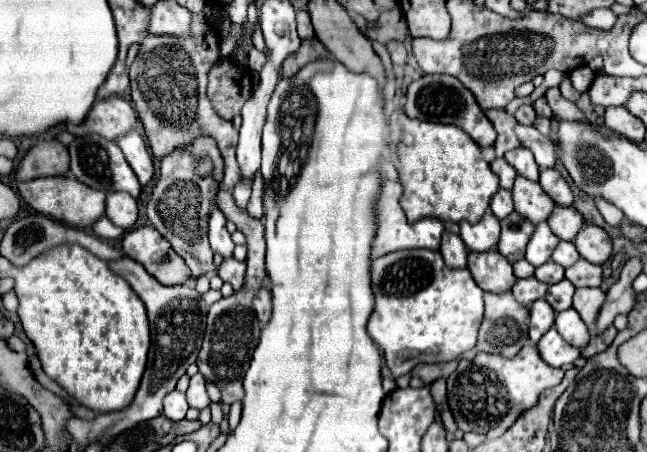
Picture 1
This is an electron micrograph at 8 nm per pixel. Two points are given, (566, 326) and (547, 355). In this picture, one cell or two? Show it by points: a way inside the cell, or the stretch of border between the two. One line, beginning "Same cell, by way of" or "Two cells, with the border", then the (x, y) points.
Two cells, with the border (554, 326), (556, 331), (568, 343), (582, 349)

